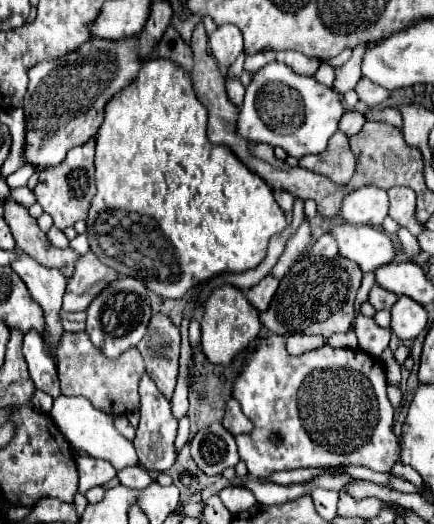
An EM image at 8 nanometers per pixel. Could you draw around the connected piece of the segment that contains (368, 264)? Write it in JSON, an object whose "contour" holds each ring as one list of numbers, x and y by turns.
{"contour":[[341,221,333,223,327,233,339,243,339,255,355,261,363,273,393,261,397,255,389,235,369,225,349,225]]}

